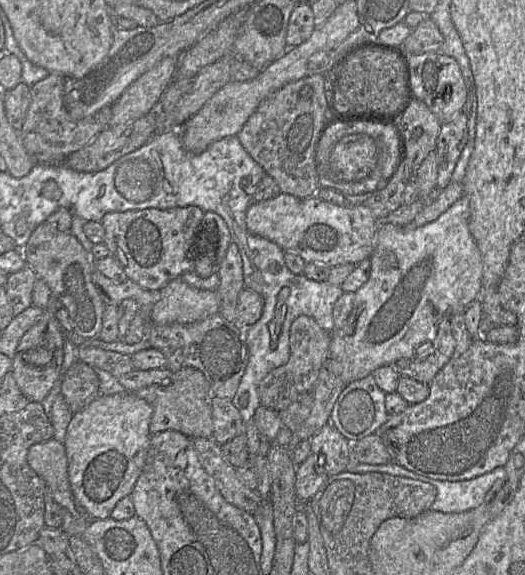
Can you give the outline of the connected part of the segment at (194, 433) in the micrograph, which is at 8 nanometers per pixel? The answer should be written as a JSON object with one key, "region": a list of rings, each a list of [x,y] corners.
{"region":[[[184,367],[174,372],[168,384],[151,385],[134,392],[153,407],[150,434],[165,430],[181,432],[189,438],[208,438],[213,433],[210,384],[195,368]]]}

